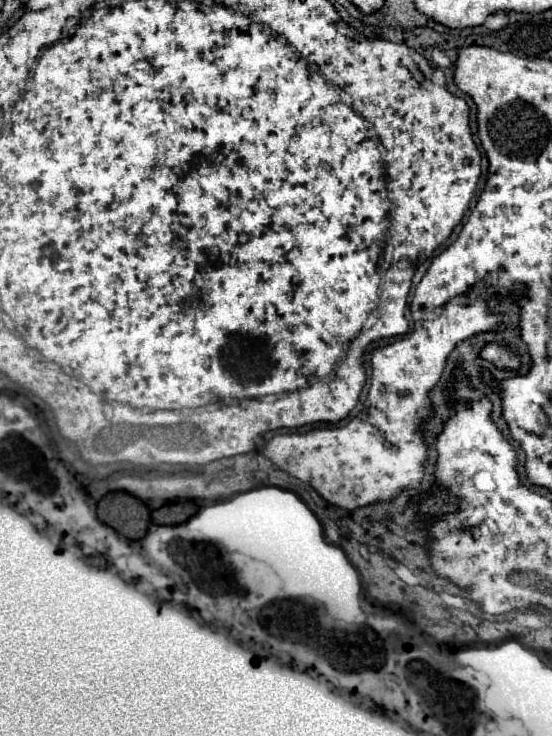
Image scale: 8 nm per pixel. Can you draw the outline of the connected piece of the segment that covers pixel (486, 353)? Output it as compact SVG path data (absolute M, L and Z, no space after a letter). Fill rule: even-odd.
M487 344L485 350L481 352L481 358L493 362L497 368L507 368L507 370L515 370L519 366L519 358L513 350L501 348L497 344Z

